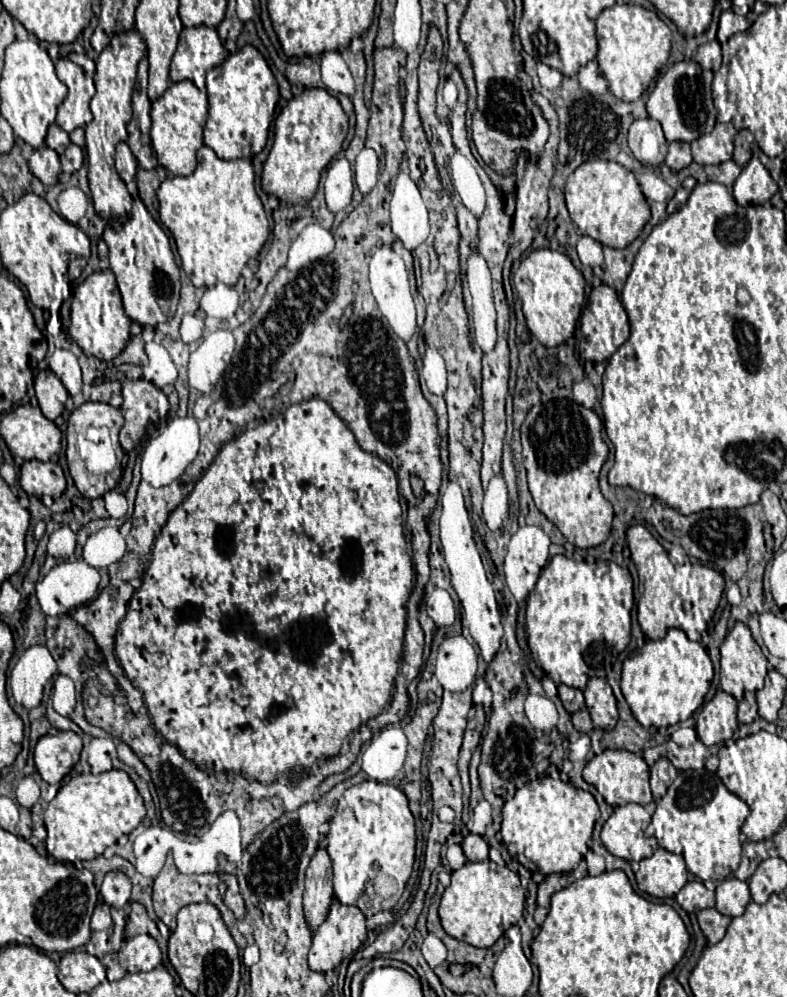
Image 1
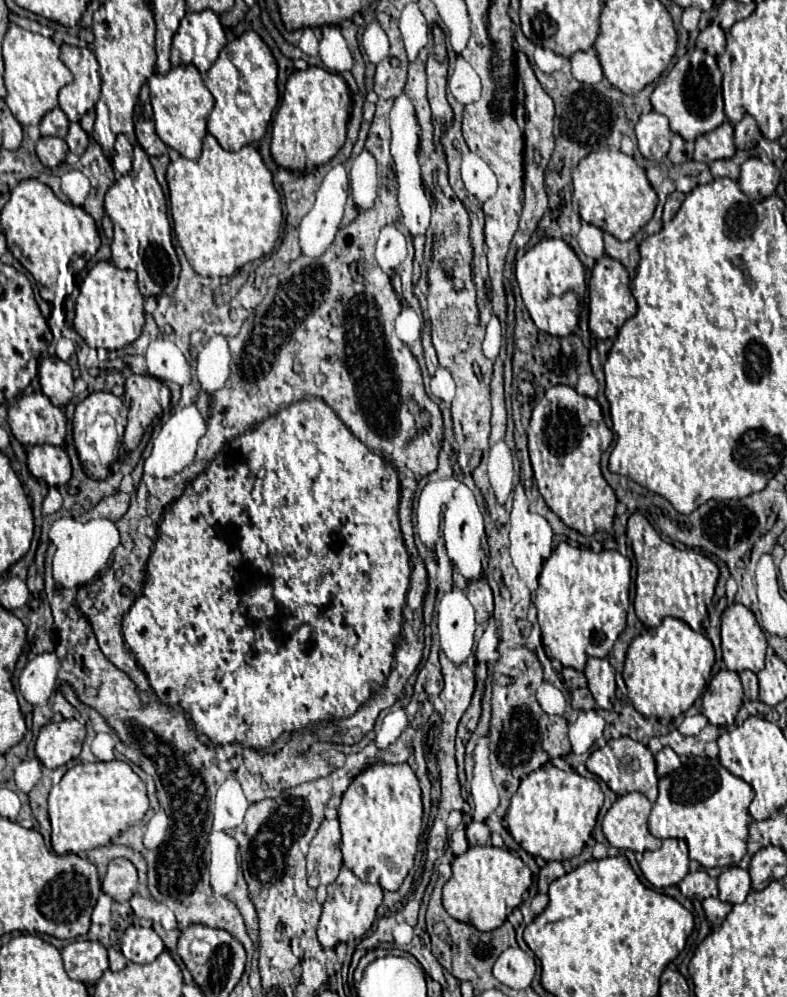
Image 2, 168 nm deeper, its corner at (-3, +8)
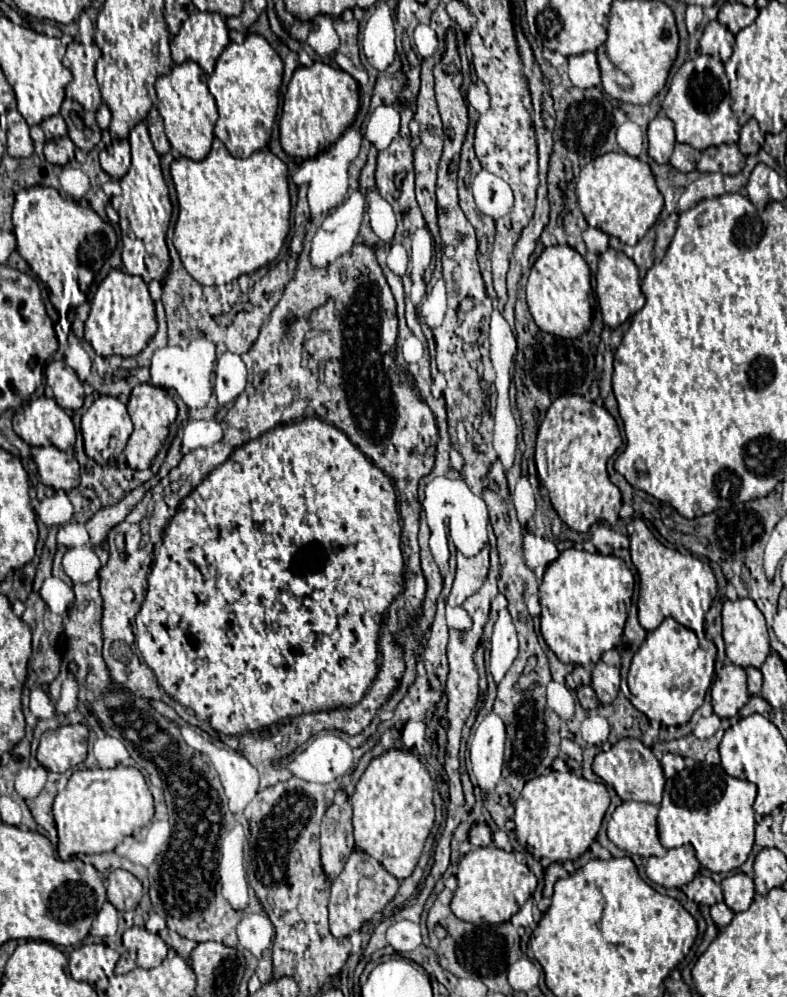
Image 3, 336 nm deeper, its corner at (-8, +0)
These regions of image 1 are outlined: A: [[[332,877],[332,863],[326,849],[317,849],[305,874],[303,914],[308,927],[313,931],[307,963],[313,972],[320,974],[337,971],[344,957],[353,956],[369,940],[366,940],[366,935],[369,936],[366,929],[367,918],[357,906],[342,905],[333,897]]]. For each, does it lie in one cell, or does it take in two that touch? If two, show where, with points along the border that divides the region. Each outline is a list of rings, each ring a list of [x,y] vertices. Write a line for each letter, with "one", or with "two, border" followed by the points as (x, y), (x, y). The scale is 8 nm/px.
A: two, border (334, 898), (331, 901), (327, 914), (315, 928), (315, 931)

